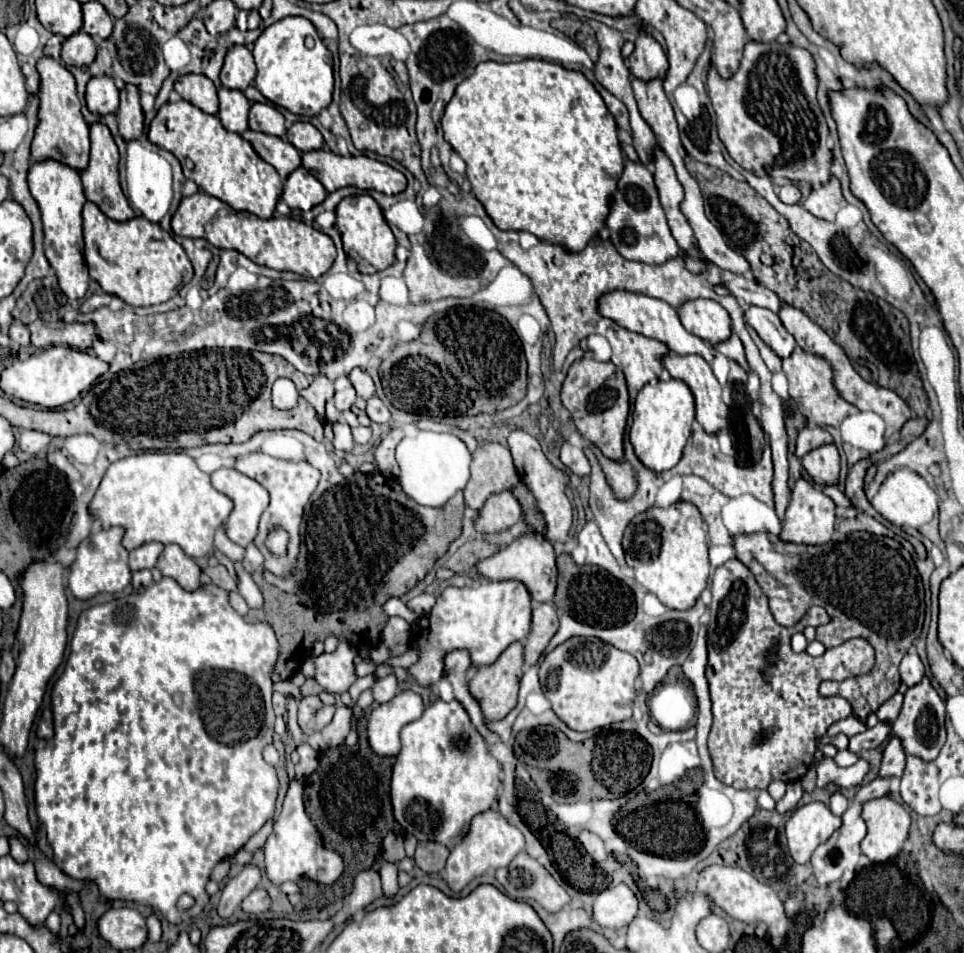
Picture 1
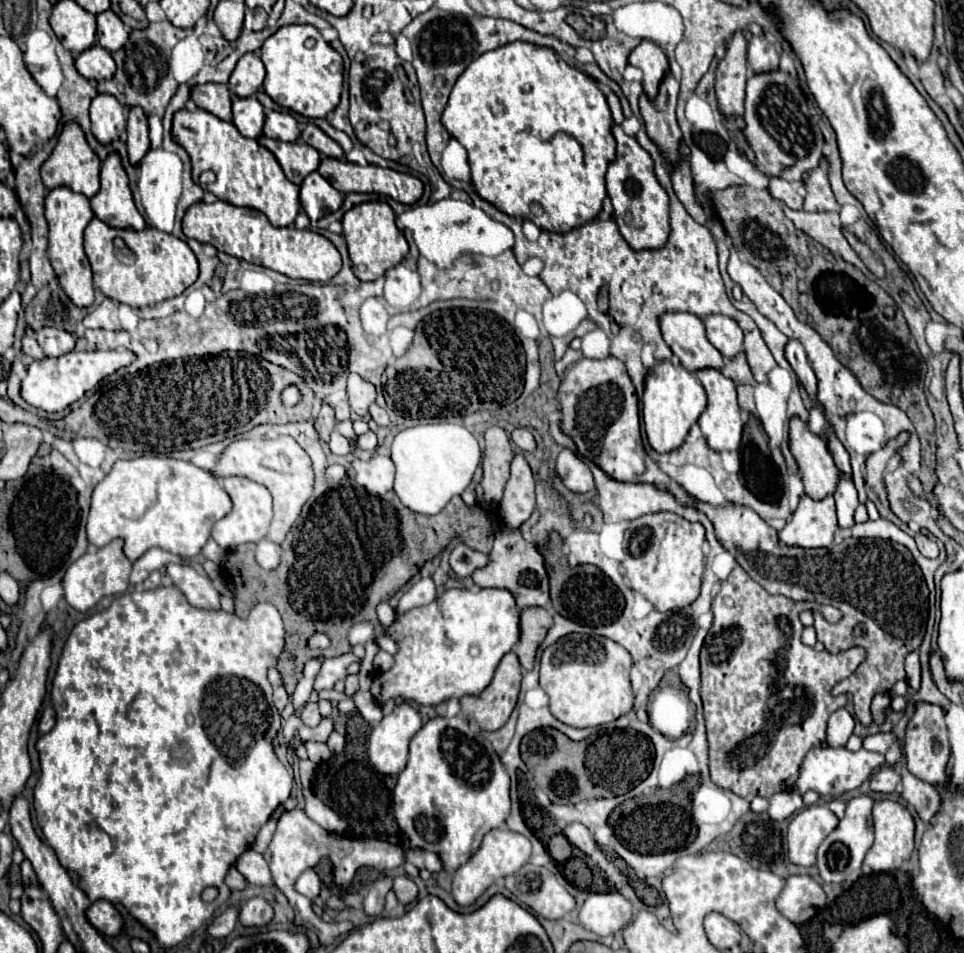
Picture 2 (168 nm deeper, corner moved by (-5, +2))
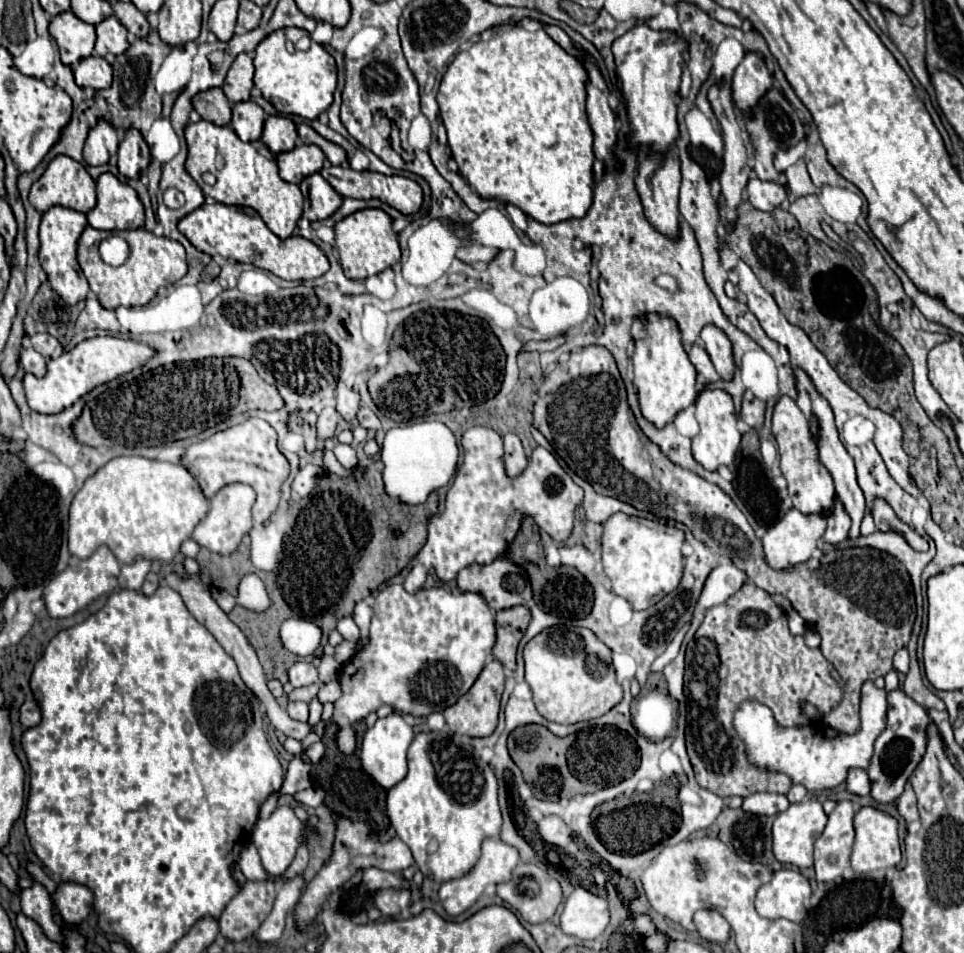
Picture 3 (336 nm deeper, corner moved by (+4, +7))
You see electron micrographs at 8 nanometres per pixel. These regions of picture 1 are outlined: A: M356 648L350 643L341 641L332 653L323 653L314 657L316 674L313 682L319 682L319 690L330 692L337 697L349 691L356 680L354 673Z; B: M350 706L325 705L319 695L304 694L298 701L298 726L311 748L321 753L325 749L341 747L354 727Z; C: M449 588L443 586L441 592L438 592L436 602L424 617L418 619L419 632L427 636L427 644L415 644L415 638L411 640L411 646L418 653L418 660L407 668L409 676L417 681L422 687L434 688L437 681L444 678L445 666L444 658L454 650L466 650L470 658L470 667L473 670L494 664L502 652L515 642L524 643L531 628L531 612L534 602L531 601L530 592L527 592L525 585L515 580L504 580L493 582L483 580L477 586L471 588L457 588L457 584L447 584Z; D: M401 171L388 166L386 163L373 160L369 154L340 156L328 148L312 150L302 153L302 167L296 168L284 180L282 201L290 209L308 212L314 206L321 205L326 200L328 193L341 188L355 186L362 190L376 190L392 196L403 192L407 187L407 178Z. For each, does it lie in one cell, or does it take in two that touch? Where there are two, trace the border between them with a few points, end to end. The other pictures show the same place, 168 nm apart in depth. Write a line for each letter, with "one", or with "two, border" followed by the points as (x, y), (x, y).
A: one
B: two, border (337, 705), (330, 722), (325, 727), (305, 736)
C: one
D: two, border (301, 167), (304, 167), (328, 192)

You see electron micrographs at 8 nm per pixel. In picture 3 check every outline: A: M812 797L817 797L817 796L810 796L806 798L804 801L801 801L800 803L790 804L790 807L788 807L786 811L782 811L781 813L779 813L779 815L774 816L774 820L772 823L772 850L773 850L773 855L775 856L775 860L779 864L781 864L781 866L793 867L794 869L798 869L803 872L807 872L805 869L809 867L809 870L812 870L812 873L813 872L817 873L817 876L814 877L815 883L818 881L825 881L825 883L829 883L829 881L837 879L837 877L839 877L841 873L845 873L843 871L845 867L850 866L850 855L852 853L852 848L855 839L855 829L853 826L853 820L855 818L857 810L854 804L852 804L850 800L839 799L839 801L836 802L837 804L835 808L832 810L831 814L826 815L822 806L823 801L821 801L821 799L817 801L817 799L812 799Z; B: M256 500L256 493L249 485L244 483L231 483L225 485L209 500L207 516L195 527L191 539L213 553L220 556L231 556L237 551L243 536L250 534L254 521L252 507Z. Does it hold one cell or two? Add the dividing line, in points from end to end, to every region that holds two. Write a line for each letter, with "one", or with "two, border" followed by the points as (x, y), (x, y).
A: two, border (828, 815), (822, 832), (813, 843), (812, 870)
B: one

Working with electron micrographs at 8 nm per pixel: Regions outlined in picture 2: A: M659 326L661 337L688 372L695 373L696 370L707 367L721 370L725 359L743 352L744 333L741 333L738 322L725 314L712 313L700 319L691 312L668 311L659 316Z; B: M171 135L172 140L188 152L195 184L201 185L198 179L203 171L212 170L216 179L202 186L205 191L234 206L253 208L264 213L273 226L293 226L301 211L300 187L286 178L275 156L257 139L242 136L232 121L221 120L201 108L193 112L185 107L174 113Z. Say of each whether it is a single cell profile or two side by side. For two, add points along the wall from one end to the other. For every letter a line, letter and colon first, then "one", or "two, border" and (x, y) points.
A: two, border (703, 319), (705, 337), (724, 359)
B: one

